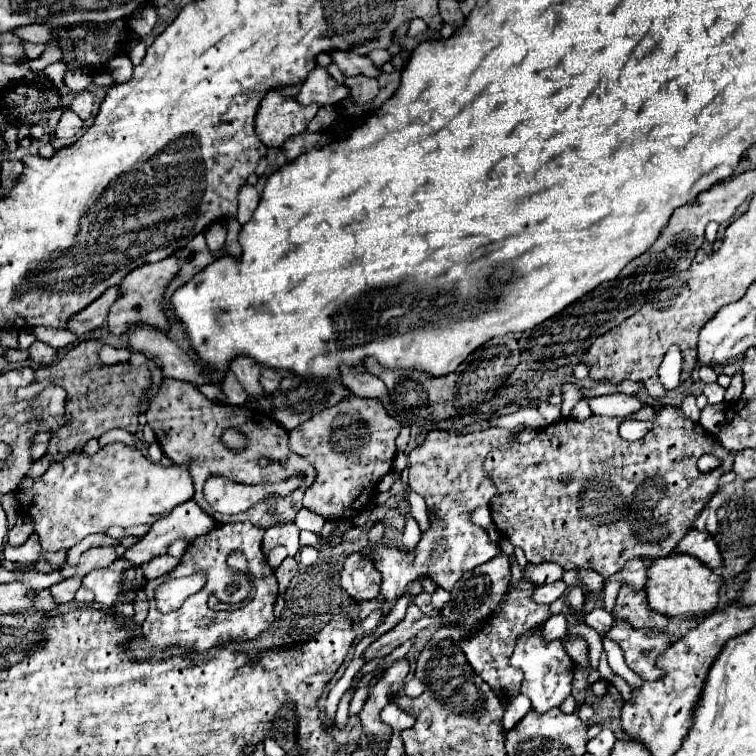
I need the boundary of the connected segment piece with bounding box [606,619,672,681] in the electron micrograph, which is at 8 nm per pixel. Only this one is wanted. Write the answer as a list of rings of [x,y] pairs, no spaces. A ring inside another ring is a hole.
[[[620,619],[612,623],[612,629],[606,635],[620,645],[628,667],[634,669],[634,673],[638,673],[642,679],[658,681],[664,677],[664,671],[656,671],[654,657],[672,645],[668,635],[656,629],[632,629],[628,621]]]

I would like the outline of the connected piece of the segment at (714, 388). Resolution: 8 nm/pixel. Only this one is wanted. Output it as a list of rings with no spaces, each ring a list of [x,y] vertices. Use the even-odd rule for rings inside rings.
[[[718,383],[706,385],[706,387],[704,387],[704,395],[708,397],[708,403],[712,403],[712,405],[724,401],[724,389],[722,389]]]

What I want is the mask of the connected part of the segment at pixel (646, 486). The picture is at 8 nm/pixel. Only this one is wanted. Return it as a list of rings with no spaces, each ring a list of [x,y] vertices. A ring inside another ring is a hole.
[[[672,405],[664,407],[658,417],[654,415],[654,411],[652,411],[650,407],[644,407],[644,409],[640,409],[638,413],[632,413],[630,417],[624,417],[624,419],[622,419],[622,417],[596,417],[596,415],[588,417],[586,421],[560,419],[560,421],[556,421],[556,423],[552,423],[552,425],[540,429],[538,435],[536,435],[530,443],[524,443],[524,445],[522,445],[522,443],[512,443],[512,445],[506,445],[506,447],[500,447],[500,449],[492,449],[492,453],[488,453],[488,457],[486,457],[486,461],[484,461],[484,469],[486,469],[488,477],[490,477],[490,481],[496,485],[496,495],[494,495],[494,499],[490,501],[492,521],[494,521],[494,525],[498,527],[498,531],[500,531],[502,537],[506,535],[514,547],[520,547],[520,549],[526,553],[526,557],[528,557],[530,563],[534,563],[534,565],[540,565],[540,563],[558,563],[558,565],[560,565],[562,569],[566,569],[566,571],[578,567],[578,569],[596,571],[596,573],[600,573],[602,577],[610,577],[610,575],[622,571],[624,563],[630,561],[630,559],[634,559],[634,557],[644,557],[644,559],[648,559],[648,557],[652,557],[652,559],[664,557],[664,555],[668,555],[668,553],[680,543],[680,539],[694,527],[694,519],[702,513],[704,505],[706,505],[706,503],[712,499],[712,495],[718,491],[718,481],[720,481],[720,477],[722,477],[724,473],[732,471],[734,455],[732,455],[730,451],[726,451],[726,449],[720,445],[720,441],[716,441],[714,435],[710,435],[706,429],[702,429],[700,423],[688,421],[688,419],[680,413],[678,407],[672,407]],[[624,419],[636,419],[636,421],[650,421],[650,419],[654,419],[654,427],[652,427],[652,431],[650,431],[644,439],[640,439],[640,441],[624,441],[624,439],[618,435],[618,427],[620,427],[620,423],[622,423]],[[708,451],[726,451],[726,469],[720,467],[720,469],[716,469],[716,471],[712,471],[712,473],[708,473],[708,475],[700,473],[700,471],[696,469],[696,461],[698,461],[704,453],[708,453]]]

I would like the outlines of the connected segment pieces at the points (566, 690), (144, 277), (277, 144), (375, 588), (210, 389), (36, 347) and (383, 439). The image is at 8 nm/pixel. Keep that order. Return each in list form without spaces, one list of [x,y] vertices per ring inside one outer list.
[[[532,629],[516,643],[514,655],[510,657],[510,665],[524,671],[522,681],[522,695],[526,695],[532,701],[532,709],[536,713],[546,713],[548,709],[560,707],[560,703],[570,695],[572,689],[572,677],[574,677],[574,663],[564,651],[564,645],[560,641],[546,643],[542,639],[540,629]]]
[[[168,257],[158,263],[148,263],[148,265],[142,265],[134,271],[130,271],[122,281],[122,297],[112,305],[110,315],[108,315],[110,333],[122,335],[138,325],[156,327],[160,331],[166,331],[170,327],[170,323],[164,315],[166,307],[160,307],[160,303],[164,301],[164,291],[166,291],[168,283],[178,275],[178,271],[180,271],[180,265],[178,265],[176,257]]]
[[[270,91],[256,113],[256,135],[266,147],[280,149],[288,137],[306,131],[316,111],[316,105],[304,107],[294,99],[284,99],[278,91]]]
[[[352,553],[344,561],[342,587],[356,601],[376,599],[378,593],[380,593],[380,583],[382,583],[382,577],[376,571],[376,567],[372,565],[372,561],[368,561],[366,555]]]
[[[206,384],[204,387],[200,387],[200,391],[202,391],[202,393],[204,393],[208,399],[214,401],[215,403],[223,403],[226,399],[223,391],[216,387],[214,384]]]
[[[36,341],[28,351],[30,351],[30,359],[32,359],[34,363],[40,363],[40,365],[50,365],[50,363],[54,363],[54,361],[56,361],[56,355],[58,355],[56,349],[52,349],[50,345],[44,345],[44,343],[40,343],[40,341]]]
[[[348,397],[338,405],[324,409],[322,413],[314,415],[312,421],[306,421],[290,431],[290,449],[292,453],[310,461],[316,469],[316,481],[304,495],[304,507],[322,515],[330,521],[348,521],[360,515],[370,501],[374,499],[374,489],[386,473],[392,471],[392,461],[396,457],[396,437],[400,433],[400,423],[390,417],[384,405],[378,399],[362,399],[362,397]]]

